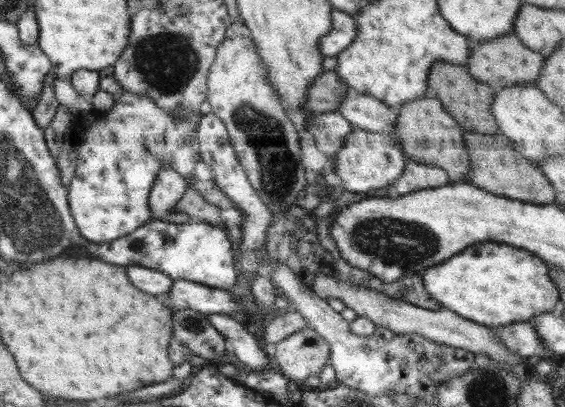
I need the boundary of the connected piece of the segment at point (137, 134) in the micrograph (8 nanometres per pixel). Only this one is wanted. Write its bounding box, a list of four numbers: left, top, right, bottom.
[68,91,202,244]

